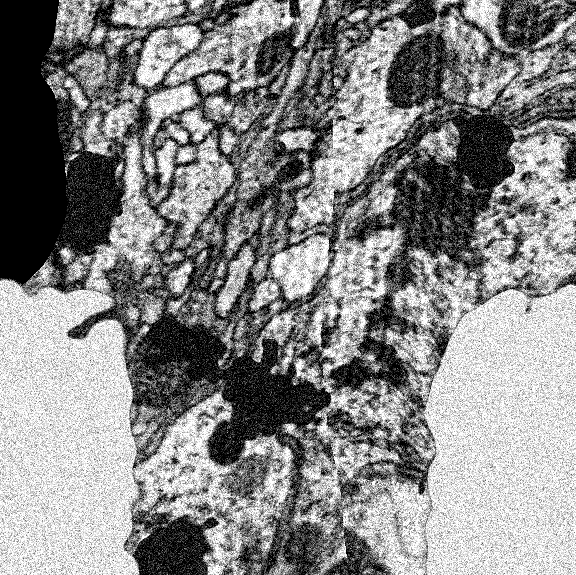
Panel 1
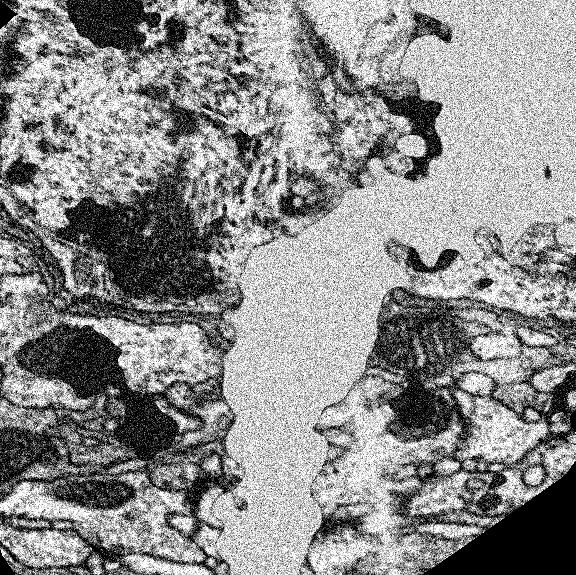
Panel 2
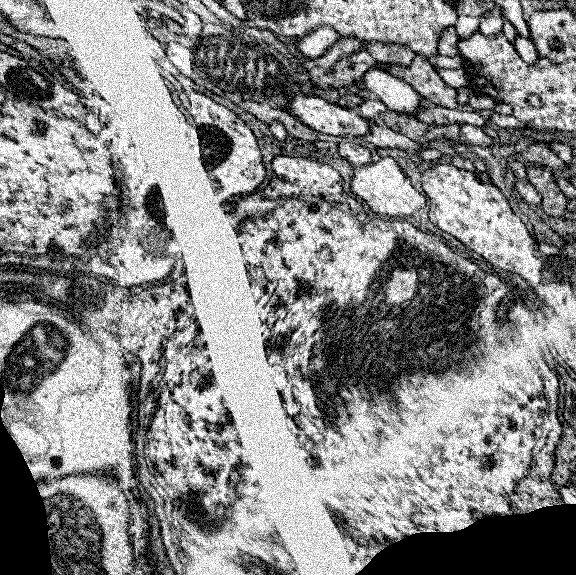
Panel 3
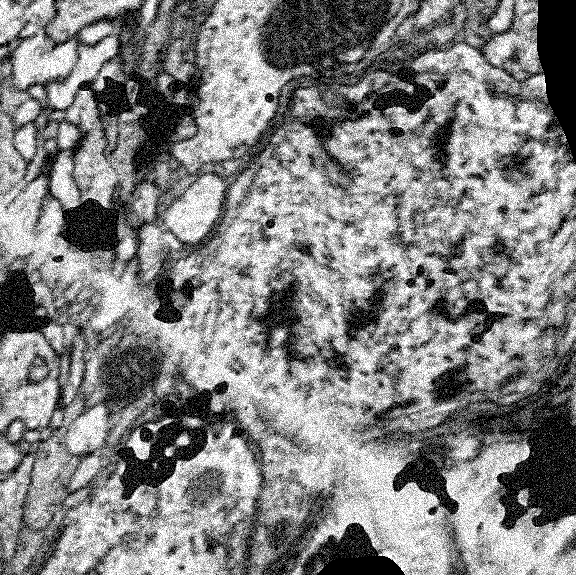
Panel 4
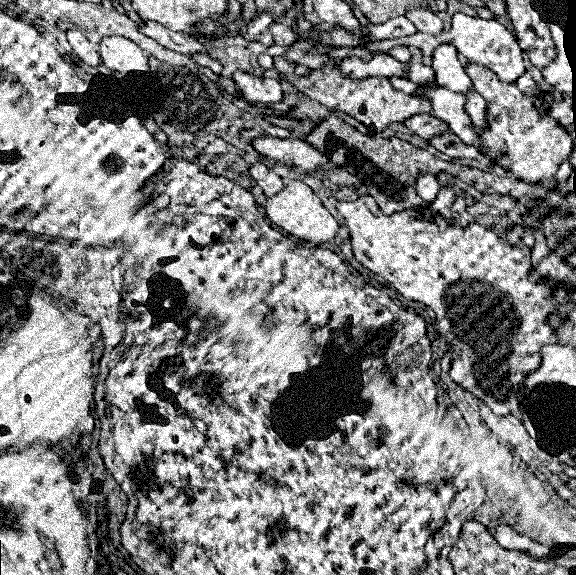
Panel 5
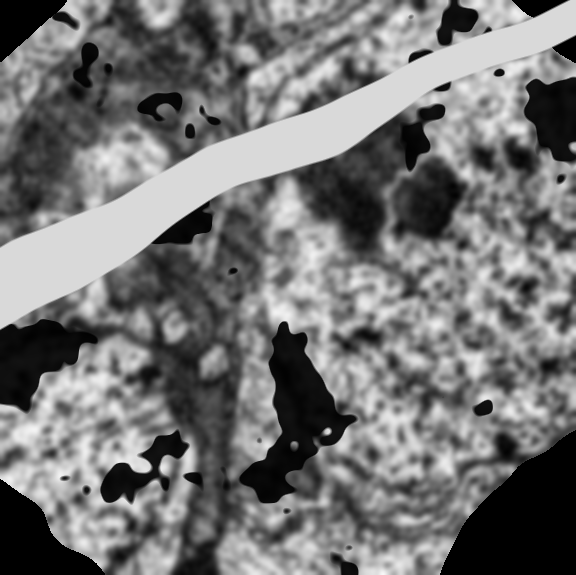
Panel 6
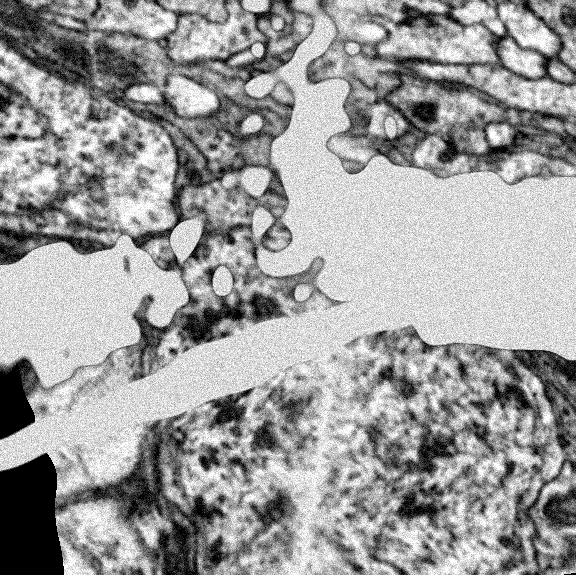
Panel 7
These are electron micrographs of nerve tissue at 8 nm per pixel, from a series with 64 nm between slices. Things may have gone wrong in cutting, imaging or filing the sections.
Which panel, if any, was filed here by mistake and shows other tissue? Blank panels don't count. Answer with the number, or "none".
6

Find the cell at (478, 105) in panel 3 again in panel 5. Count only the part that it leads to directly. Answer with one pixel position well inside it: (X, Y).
(429, 126)

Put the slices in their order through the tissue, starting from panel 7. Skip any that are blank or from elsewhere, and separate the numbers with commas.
7, 4, 5, 1, 2, 3

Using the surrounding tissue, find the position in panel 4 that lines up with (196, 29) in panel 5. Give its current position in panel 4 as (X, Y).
(57, 364)

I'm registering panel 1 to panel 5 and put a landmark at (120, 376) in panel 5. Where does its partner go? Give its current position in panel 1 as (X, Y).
(423, 450)

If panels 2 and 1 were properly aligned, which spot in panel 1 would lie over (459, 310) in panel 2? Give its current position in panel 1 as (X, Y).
(164, 425)

